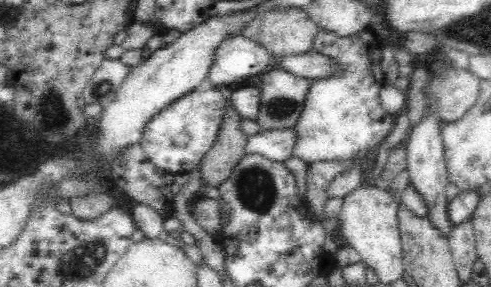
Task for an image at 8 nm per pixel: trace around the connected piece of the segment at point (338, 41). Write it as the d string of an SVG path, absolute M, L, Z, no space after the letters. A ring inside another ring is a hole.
M370 25L347 37L319 29L313 50L333 58L342 70L332 76L310 80L301 115L293 127L296 140L292 156L300 157L307 165L339 158L354 160L367 155L384 141L396 119L383 109L379 98L379 91L385 84L381 48L381 39Z

